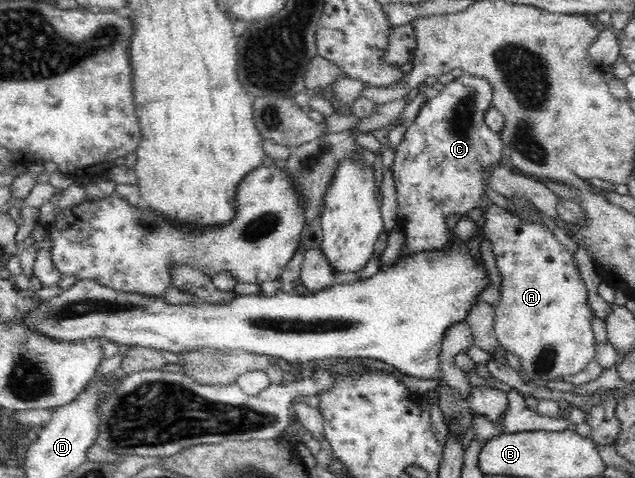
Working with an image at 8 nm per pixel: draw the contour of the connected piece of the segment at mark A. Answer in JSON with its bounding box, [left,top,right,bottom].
[483,204,595,380]

